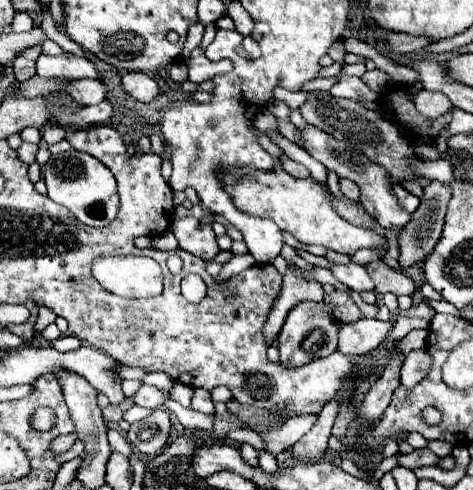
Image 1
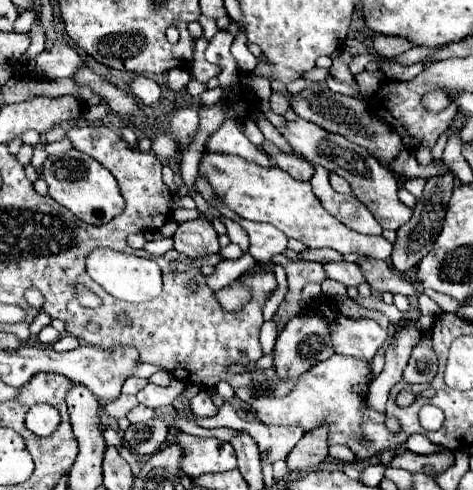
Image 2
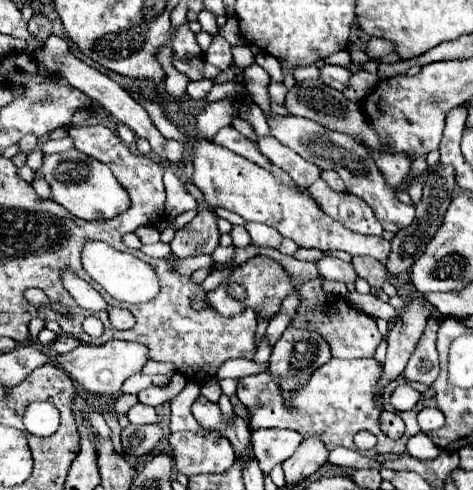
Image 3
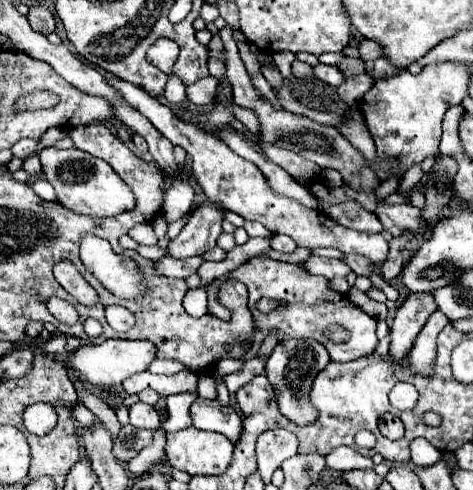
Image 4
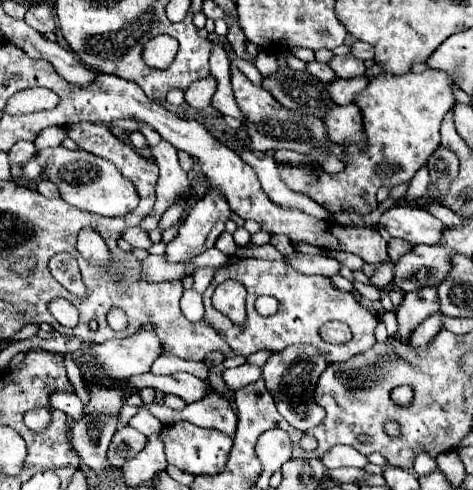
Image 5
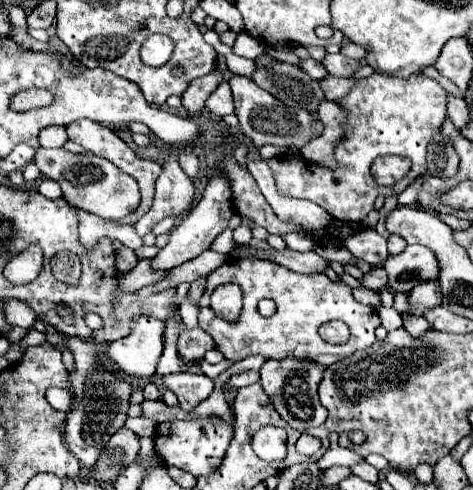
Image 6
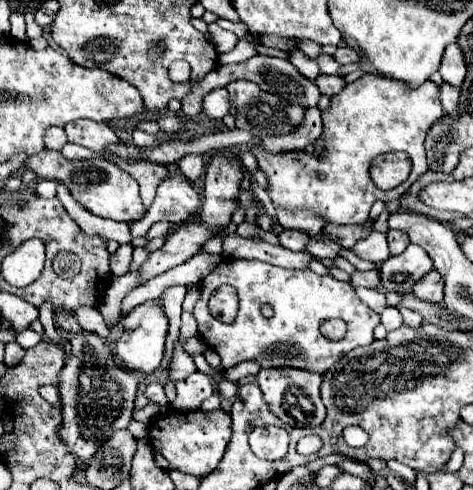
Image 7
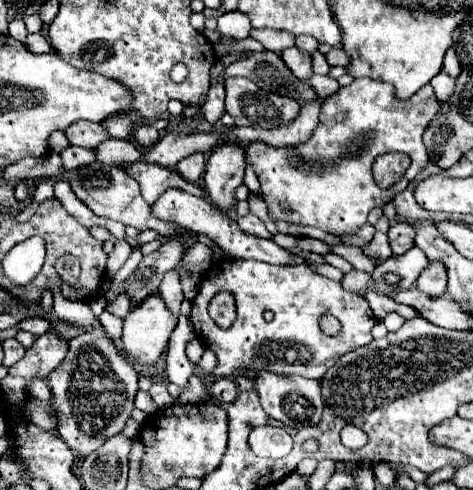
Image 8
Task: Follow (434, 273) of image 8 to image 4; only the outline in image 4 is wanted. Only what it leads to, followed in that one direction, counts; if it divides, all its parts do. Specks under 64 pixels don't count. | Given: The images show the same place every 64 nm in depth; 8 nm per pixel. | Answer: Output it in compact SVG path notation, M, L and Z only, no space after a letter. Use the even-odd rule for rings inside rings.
M432 292L424 294L410 294L404 304L398 308L394 322L392 322L392 332L390 332L390 354L396 362L400 362L412 348L414 338L426 324L428 316L436 312L436 304L432 300Z

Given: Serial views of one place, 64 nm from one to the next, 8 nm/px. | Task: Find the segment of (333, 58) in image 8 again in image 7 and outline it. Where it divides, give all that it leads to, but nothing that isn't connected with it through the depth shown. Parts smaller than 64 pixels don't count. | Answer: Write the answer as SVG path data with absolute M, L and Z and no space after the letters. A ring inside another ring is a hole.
M338 46L338 50L334 52L334 60L336 62L340 62L340 64L350 64L350 62L356 62L360 56L358 56L358 52L356 50L352 50L352 48L348 48L348 46Z

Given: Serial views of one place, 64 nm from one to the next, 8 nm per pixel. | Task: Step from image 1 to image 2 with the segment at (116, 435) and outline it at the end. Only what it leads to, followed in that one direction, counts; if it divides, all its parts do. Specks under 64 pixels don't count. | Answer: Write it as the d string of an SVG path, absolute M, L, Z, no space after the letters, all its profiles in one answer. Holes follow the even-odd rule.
M102 424L102 434L104 434L104 440L106 440L106 444L110 444L110 446L116 446L116 448L120 448L122 446L122 436L120 436L120 432L116 432L114 428L110 428L110 426L104 426Z

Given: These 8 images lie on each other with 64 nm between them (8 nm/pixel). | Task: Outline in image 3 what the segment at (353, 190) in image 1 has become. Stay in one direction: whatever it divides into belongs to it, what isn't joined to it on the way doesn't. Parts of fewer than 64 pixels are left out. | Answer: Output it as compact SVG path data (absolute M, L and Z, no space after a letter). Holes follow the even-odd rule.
M324 170L324 172L322 172L322 180L324 180L334 192L344 192L344 190L346 190L342 178L340 178L338 172L334 172L334 170Z

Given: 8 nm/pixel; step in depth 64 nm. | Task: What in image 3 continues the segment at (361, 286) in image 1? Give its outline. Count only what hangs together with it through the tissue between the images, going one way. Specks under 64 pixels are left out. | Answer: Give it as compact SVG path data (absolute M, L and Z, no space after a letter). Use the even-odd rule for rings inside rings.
M324 256L316 260L318 274L326 280L340 280L340 282L354 282L358 276L354 272L354 266L350 262L342 262L332 256Z

